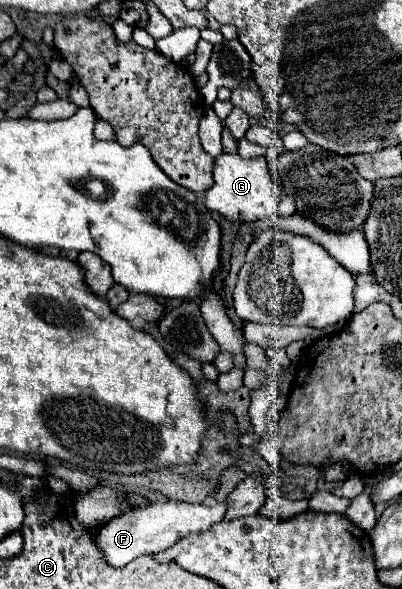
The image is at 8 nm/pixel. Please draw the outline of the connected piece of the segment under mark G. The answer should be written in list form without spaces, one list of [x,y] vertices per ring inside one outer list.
[[[221,154],[215,158],[213,168],[215,184],[205,192],[205,206],[211,212],[219,212],[229,220],[237,222],[255,222],[277,212],[277,204],[281,200],[281,186],[275,180],[275,174],[269,172],[269,164],[265,156],[243,158],[239,154]]]

